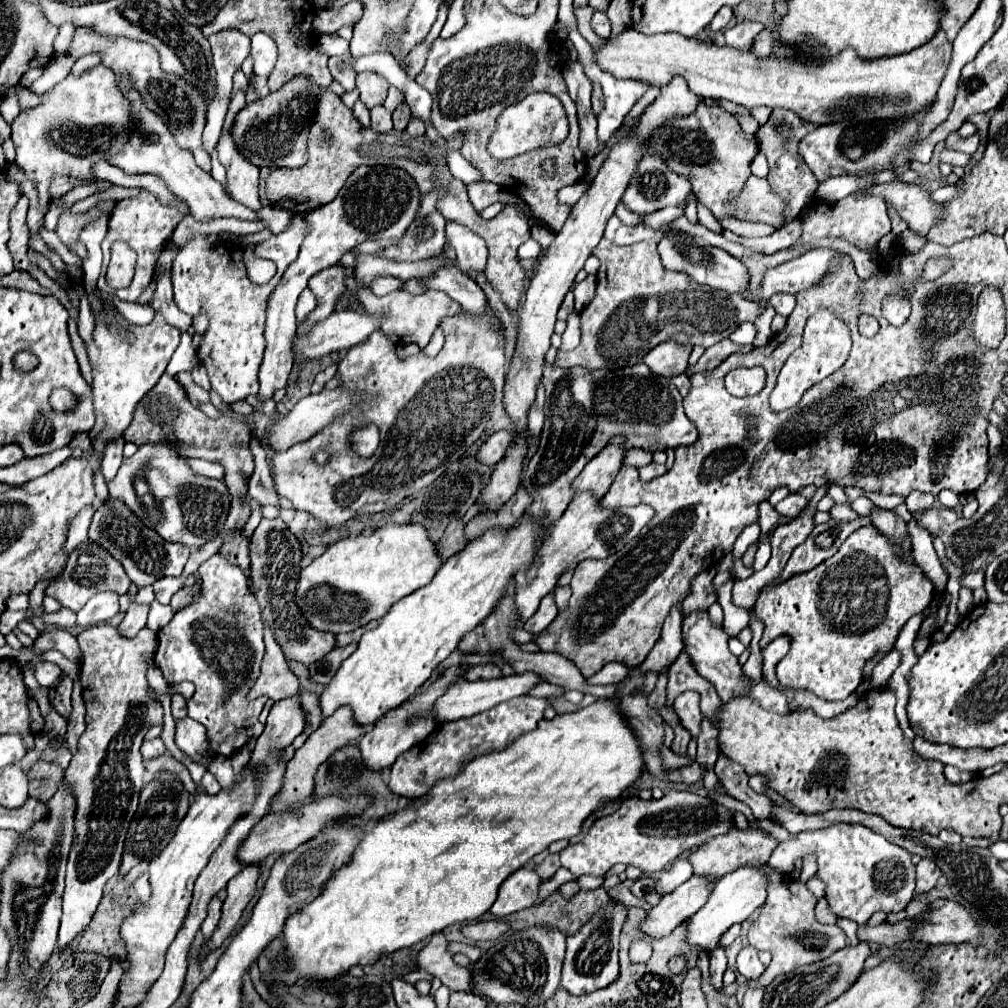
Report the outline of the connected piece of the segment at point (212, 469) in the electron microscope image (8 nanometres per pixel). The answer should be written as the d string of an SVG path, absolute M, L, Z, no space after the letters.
M185 458L185 461L197 475L212 479L223 479L223 465L219 465L219 463L194 458Z

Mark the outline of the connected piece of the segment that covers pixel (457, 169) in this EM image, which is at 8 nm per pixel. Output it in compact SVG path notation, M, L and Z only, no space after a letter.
M451 151L447 155L447 165L449 165L451 173L457 179L463 179L467 185L469 183L481 183L483 181L483 175L467 159L463 159L463 155L459 151Z

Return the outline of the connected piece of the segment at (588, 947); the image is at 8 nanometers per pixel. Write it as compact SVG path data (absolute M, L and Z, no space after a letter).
M613 899L611 905L603 905L603 909L599 909L599 913L595 913L595 917L591 917L591 921L583 925L583 929L579 929L579 933L567 937L561 985L571 995L583 995L603 989L619 977L617 953L619 953L619 933L623 921L627 921L627 907L621 901Z

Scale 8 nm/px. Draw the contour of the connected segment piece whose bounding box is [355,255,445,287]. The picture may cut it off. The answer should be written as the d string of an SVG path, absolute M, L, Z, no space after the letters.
M357 255L357 279L369 287L371 281L377 275L393 275L393 277L427 277L431 275L439 265L445 265L443 259L429 259L429 261L415 261L415 263L399 263L399 261L389 261L377 255Z

